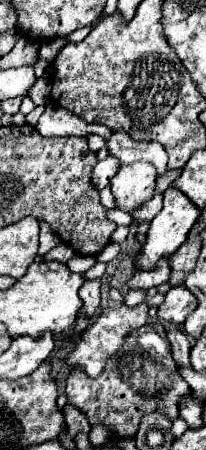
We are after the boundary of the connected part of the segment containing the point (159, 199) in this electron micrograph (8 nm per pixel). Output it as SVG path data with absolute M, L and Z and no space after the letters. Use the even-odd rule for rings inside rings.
M155 193L155 195L144 204L140 206L138 210L135 210L133 213L133 221L138 222L140 218L142 220L152 220L163 207L163 195Z

